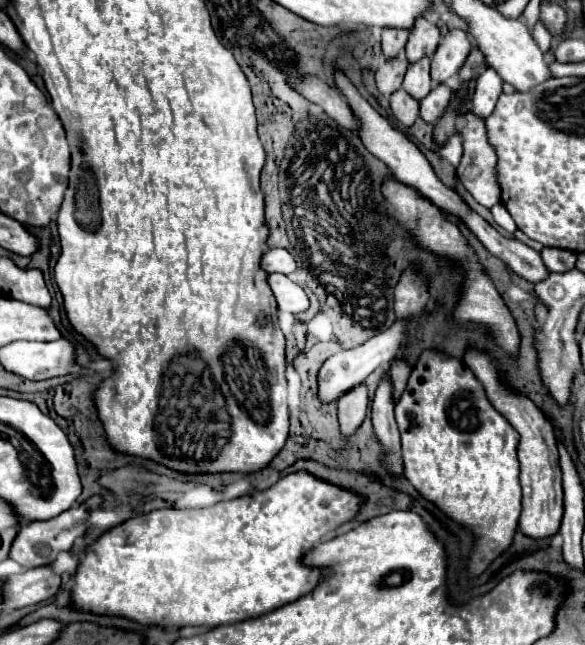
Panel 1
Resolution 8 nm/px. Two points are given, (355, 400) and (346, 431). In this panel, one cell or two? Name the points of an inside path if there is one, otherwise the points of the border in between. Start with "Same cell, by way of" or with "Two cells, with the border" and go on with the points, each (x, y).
Same cell, by way of (353, 416)

